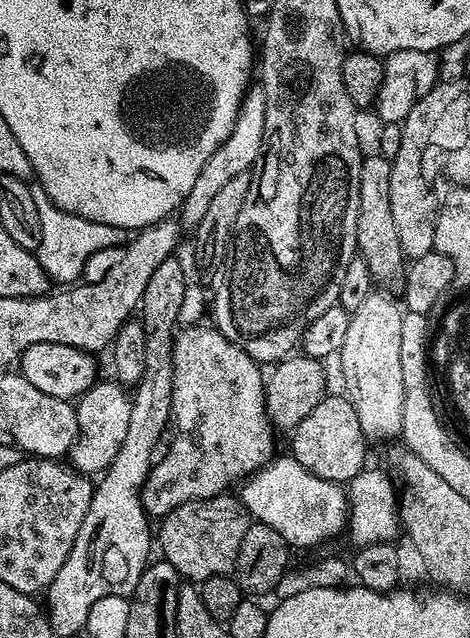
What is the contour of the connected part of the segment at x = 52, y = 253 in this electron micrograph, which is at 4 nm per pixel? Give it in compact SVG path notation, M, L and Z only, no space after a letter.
M43 193L36 195L36 208L38 221L42 221L42 241L34 254L39 259L44 272L48 274L49 280L79 280L81 278L79 275L83 273L84 266L87 265L91 255L96 255L99 251L108 251L111 247L119 248L125 242L125 228L90 221L86 217L78 217L74 213L63 211L60 207L55 207Z

